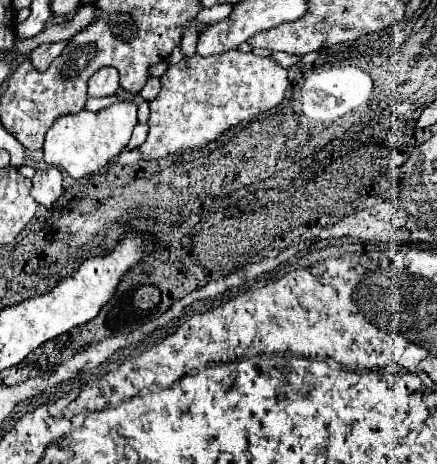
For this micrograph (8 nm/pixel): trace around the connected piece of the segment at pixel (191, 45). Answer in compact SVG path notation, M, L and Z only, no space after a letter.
M189 27L186 29L182 41L181 41L181 51L186 57L191 57L196 54L196 44L199 37L199 32Z

